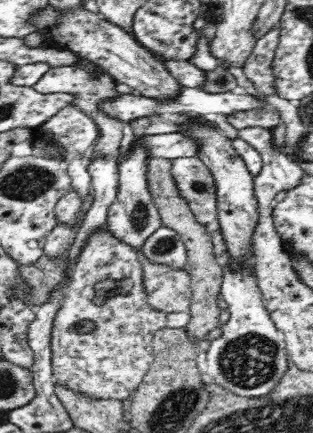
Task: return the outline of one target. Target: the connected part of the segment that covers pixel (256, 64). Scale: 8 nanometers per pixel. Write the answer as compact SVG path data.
M279 25L267 31L259 40L256 40L254 50L242 67L248 80L254 84L260 93L277 94L278 88L274 86L274 72L272 65L276 48L280 41Z

